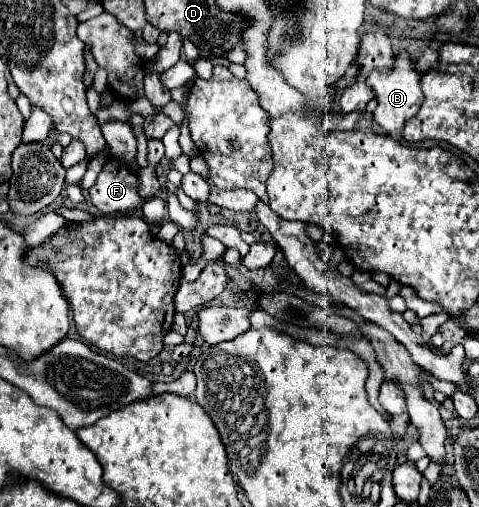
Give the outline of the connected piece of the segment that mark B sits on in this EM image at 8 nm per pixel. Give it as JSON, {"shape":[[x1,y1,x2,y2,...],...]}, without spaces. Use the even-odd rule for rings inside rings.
{"shape":[[399,53,393,59,393,67,389,71,373,69,367,77,367,85,375,89,377,109,373,111,375,121,379,125,381,133,387,133,391,137,399,137,403,133,403,125,417,115,419,107,423,105,423,91,421,91,421,73,415,69,415,61,407,53]]}

